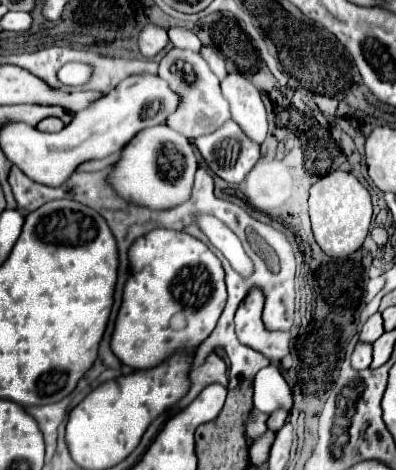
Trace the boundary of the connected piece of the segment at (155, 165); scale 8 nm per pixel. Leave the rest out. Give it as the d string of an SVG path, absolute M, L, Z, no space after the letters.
M155 125L143 129L129 141L121 159L115 163L109 181L113 189L117 189L117 193L131 203L137 201L149 209L171 209L189 199L195 171L197 161L191 141L167 125Z

